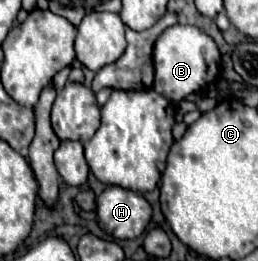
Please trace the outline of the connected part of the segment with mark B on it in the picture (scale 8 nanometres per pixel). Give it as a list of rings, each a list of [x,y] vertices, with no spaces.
[[[175,24],[157,38],[155,50],[153,50],[153,62],[155,62],[153,90],[159,94],[165,94],[165,98],[171,102],[179,102],[185,96],[201,90],[203,86],[207,86],[211,80],[219,76],[221,54],[215,40],[203,30],[199,30],[197,26]]]

